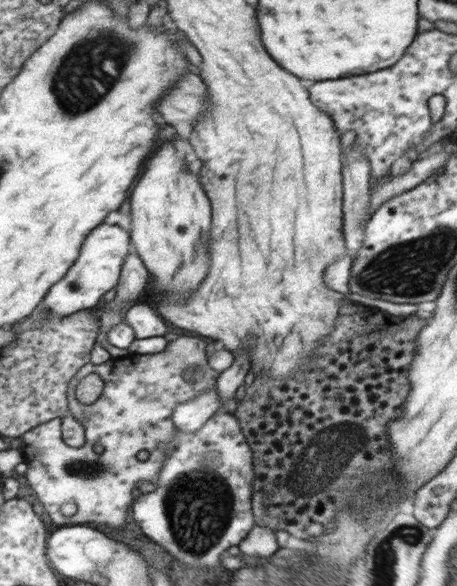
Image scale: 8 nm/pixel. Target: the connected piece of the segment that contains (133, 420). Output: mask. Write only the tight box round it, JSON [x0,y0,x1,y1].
[20,336,219,528]

